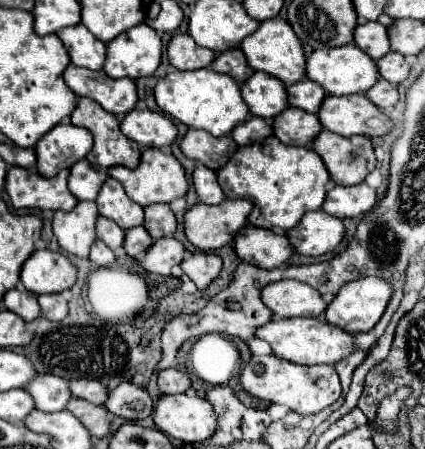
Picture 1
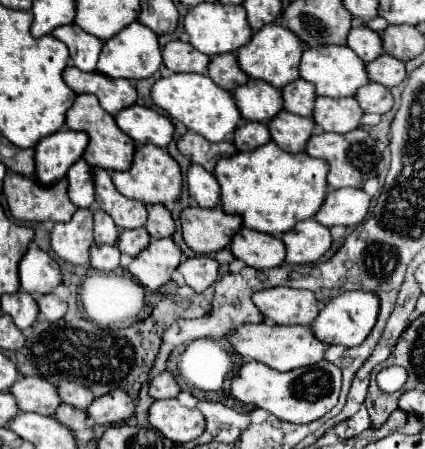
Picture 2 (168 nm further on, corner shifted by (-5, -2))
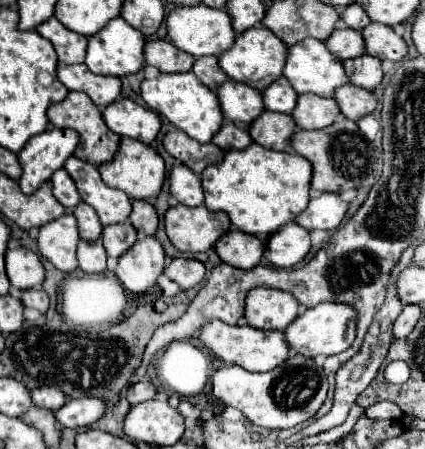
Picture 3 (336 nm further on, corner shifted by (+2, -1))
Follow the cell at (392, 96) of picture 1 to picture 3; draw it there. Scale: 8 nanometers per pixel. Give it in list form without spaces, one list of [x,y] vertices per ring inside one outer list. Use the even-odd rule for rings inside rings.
[[[345,84],[345,86],[337,88],[335,100],[339,102],[341,112],[353,122],[371,114],[377,108],[375,94],[371,90],[365,90],[365,88],[353,86],[353,84]]]

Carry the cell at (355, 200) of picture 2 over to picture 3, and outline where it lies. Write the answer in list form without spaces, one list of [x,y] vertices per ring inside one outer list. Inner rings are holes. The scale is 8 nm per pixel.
[[[337,192],[313,196],[309,206],[297,216],[297,224],[301,224],[307,230],[317,230],[317,228],[335,230],[343,222],[347,210],[349,204]]]

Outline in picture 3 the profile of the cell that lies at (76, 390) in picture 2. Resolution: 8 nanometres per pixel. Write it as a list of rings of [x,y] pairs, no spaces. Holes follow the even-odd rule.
[[[57,386],[35,388],[35,390],[31,390],[31,396],[33,396],[35,406],[49,408],[49,410],[59,410],[69,400],[69,396],[65,392],[61,392],[61,388],[57,388]]]

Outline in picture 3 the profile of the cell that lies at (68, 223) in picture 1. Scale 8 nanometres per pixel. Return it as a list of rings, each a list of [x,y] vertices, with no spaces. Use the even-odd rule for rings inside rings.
[[[71,212],[45,224],[39,230],[37,238],[39,252],[55,268],[63,272],[73,272],[77,268],[77,256],[75,256],[77,242],[79,242],[79,230],[77,230],[77,220]]]

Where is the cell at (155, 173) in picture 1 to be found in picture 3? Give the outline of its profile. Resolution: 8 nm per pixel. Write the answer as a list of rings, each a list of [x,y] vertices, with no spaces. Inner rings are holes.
[[[123,138],[117,150],[117,156],[111,162],[99,166],[101,178],[107,186],[123,190],[131,200],[155,200],[161,194],[165,182],[165,162],[163,158],[147,144],[141,144],[133,138]]]

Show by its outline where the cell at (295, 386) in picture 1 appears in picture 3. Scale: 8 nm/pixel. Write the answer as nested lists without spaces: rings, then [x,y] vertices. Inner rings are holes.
[[[295,354],[271,372],[249,372],[235,364],[225,364],[213,374],[213,396],[225,406],[239,408],[253,424],[265,428],[293,428],[313,418],[327,398],[327,376],[313,358]]]

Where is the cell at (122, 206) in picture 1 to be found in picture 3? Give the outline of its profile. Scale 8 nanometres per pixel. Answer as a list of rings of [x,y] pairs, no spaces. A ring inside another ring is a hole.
[[[71,156],[65,162],[65,170],[75,180],[83,202],[87,202],[97,210],[103,226],[121,224],[131,216],[131,200],[127,198],[127,194],[121,190],[109,188],[101,180],[97,166]]]

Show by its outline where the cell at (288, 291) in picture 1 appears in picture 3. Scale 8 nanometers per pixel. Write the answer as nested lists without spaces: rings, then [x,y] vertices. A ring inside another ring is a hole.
[[[253,288],[245,300],[245,318],[249,326],[263,330],[285,330],[299,314],[299,302],[293,294],[271,288]]]

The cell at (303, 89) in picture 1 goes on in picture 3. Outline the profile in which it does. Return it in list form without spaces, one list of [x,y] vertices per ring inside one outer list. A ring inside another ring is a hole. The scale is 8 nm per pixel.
[[[281,76],[279,80],[275,80],[265,92],[263,92],[263,100],[265,100],[265,108],[273,110],[273,112],[283,112],[283,114],[291,114],[293,108],[297,106],[297,92],[293,90],[293,86],[289,84],[289,80],[285,76]]]

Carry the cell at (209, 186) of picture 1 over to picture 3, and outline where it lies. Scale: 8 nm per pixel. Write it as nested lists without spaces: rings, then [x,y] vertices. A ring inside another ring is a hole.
[[[177,164],[171,170],[171,194],[185,206],[203,206],[205,202],[201,178],[185,164]]]

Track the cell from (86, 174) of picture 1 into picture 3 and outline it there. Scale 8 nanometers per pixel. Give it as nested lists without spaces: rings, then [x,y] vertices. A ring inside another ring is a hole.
[[[59,168],[59,170],[51,176],[51,182],[53,182],[53,194],[55,194],[55,198],[57,198],[67,210],[73,210],[73,208],[81,202],[79,190],[77,190],[75,182],[71,180],[71,176],[67,174],[65,168]]]

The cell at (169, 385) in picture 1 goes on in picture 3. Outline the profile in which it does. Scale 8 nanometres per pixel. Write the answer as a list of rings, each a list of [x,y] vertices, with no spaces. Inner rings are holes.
[[[141,380],[137,384],[131,384],[127,390],[127,400],[131,404],[139,404],[145,400],[153,400],[157,394],[157,386],[151,380]]]

